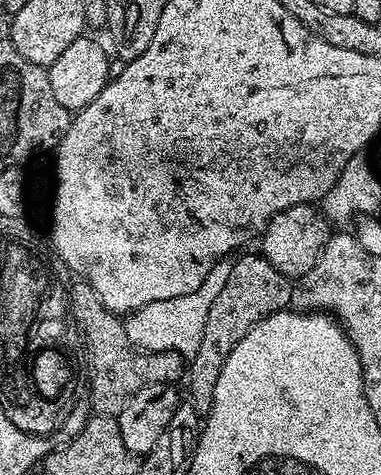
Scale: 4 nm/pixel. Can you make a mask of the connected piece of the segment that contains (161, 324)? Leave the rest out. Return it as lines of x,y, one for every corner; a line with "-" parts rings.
205,286
166,302
150,302
127,317
128,343
146,352
178,352
191,357
202,342
202,330
206,330
206,314
210,314
213,289

